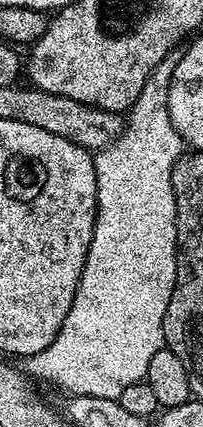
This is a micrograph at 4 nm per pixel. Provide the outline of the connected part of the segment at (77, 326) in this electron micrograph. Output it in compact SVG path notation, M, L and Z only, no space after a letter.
M169 54L154 66L150 78L146 78L146 86L142 86L142 94L138 94L136 101L132 103L131 108L126 113L124 128L120 132L120 137L107 148L101 148L95 153L96 162L96 225L94 234L90 242L90 250L86 254L86 262L82 270L82 278L78 282L78 290L74 294L74 302L50 346L33 356L25 356L22 360L22 368L29 377L46 378L53 380L60 388L65 388L65 393L73 396L93 396L94 398L110 398L119 400L122 390L126 386L134 386L134 382L144 380L148 375L150 358L160 348L165 347L164 342L164 319L166 318L166 306L170 306L170 294L174 290L176 281L176 199L172 189L172 171L174 162L183 156L186 151L186 145L178 130L174 130L174 122L170 122L170 112L168 110L168 87L170 78L174 78L174 66L177 57Z

